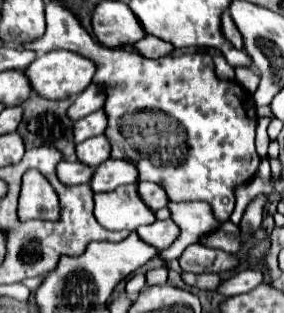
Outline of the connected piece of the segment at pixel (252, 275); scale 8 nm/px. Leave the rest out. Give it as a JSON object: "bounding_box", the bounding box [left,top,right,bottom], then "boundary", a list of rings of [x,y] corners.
{"bounding_box":[218,269,264,296],"boundary":[[[242,269],[240,272],[236,272],[232,278],[224,280],[224,282],[220,284],[218,292],[224,294],[224,296],[236,296],[236,294],[242,294],[242,292],[250,292],[250,290],[254,290],[254,288],[260,286],[262,282],[264,282],[262,272]]]}

